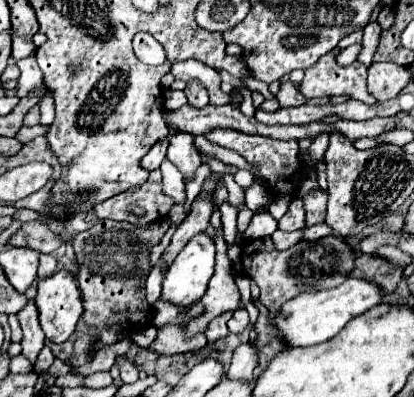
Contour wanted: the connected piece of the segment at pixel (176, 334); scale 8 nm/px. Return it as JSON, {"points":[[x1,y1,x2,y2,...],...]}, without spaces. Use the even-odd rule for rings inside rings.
{"points":[[196,303,194,309,190,309,176,323,170,323,170,325,158,329,158,337,150,347,160,355,174,355,174,353,186,353,186,351,204,349,206,347,206,337,202,333,192,337,192,339,184,339,184,325,188,323,190,317,194,317,198,313,202,313,202,305,200,303]]}

